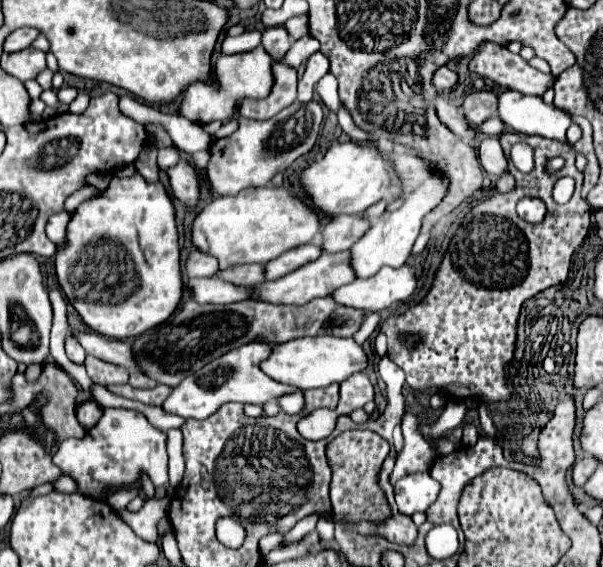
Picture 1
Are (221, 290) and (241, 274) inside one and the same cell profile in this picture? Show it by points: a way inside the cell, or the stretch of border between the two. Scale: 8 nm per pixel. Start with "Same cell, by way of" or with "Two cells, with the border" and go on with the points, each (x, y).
Two cells, with the border (217, 275), (218, 277), (221, 277), (224, 281), (228, 281), (228, 283), (233, 283), (234, 285), (241, 285), (242, 287), (249, 287), (250, 289)

